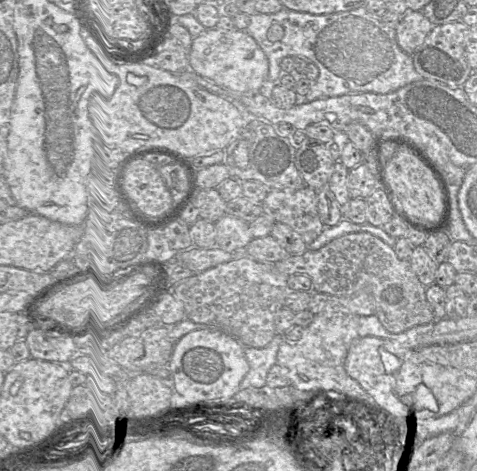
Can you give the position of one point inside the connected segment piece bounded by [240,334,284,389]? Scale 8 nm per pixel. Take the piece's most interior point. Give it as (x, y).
(260, 360)

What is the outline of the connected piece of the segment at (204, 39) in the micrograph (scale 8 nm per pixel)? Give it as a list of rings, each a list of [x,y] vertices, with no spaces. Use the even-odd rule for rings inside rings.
[[[207,29],[194,37],[189,52],[189,69],[235,93],[259,93],[270,86],[269,61],[255,39],[245,30]]]

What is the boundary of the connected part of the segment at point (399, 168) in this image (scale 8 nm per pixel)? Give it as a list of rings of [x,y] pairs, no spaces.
[[[383,143],[378,155],[380,179],[391,198],[411,218],[440,228],[445,225],[445,196],[449,196],[447,185],[434,168],[419,155],[393,143]]]

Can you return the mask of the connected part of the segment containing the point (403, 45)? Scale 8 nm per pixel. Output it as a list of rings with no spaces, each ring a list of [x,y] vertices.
[[[408,10],[395,29],[400,48],[412,55],[434,26],[421,11]]]

